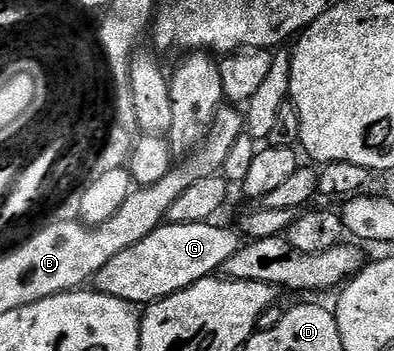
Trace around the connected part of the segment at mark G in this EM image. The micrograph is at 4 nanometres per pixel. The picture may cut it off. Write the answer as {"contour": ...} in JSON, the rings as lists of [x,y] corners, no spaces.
{"contour":[[[208,221],[178,225],[162,223],[158,229],[151,231],[151,235],[139,239],[135,247],[127,247],[127,251],[119,251],[119,255],[115,255],[111,263],[107,263],[97,272],[96,292],[106,293],[120,301],[128,301],[134,307],[148,307],[154,301],[161,301],[165,297],[175,295],[199,283],[205,277],[214,276],[218,271],[224,270],[227,259],[231,259],[231,255],[235,255],[235,251],[239,251],[243,244],[242,234],[236,228],[228,229],[225,225],[217,224]]]}

